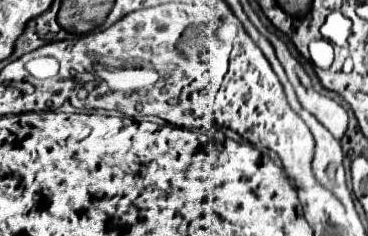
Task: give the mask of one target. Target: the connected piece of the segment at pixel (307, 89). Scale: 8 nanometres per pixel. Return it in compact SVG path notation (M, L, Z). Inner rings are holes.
M296 60L296 96L298 96L300 104L308 112L312 112L332 132L334 138L340 140L344 136L344 130L348 126L346 110L338 102L334 102L332 98L328 98L324 94L318 94L314 90L312 80L306 74L300 60Z

